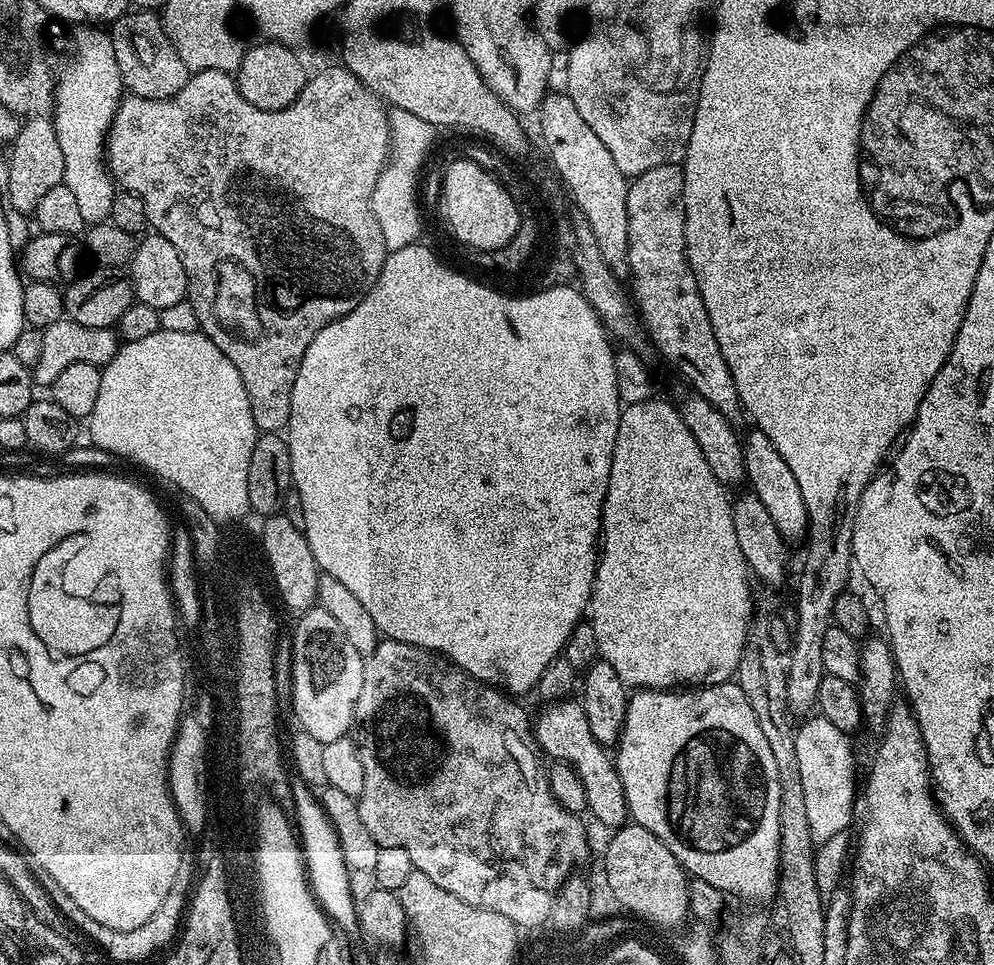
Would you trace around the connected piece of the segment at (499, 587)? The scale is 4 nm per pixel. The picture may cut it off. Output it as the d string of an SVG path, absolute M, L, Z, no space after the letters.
M417 242L410 246L393 248L388 253L386 262L370 289L366 298L350 310L341 320L330 322L322 330L318 330L314 342L306 346L306 354L302 358L302 366L298 366L298 378L294 378L294 394L290 394L290 418L286 429L286 441L289 448L290 466L292 467L292 481L295 492L302 498L302 510L306 514L304 523L304 536L310 542L310 550L314 554L316 564L321 573L330 578L338 578L342 586L347 586L358 602L374 618L374 626L381 637L406 642L414 646L428 648L447 656L455 667L470 673L474 679L481 680L483 684L493 685L505 693L532 692L536 683L542 678L542 670L550 666L563 653L564 645L575 630L576 624L585 619L588 612L588 601L592 598L592 587L596 577L598 563L598 545L602 540L602 521L604 518L604 499L610 482L610 466L614 458L614 442L618 434L618 422L622 405L618 394L618 378L614 374L614 358L616 352L612 348L613 341L606 331L600 316L590 306L579 287L545 287L544 292L536 292L533 296L507 296L496 288L487 288L452 268L447 268L424 242Z

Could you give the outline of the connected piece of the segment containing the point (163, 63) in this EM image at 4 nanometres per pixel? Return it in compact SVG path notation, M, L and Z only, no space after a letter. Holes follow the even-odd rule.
M129 11L117 20L111 21L110 28L114 58L118 58L118 70L122 74L122 82L131 95L141 96L147 100L161 100L178 94L178 90L186 86L190 75L186 62L178 58L178 50L174 50L174 46L168 41L161 17L155 11ZM139 28L145 28L152 33L144 32L141 36L136 36Z

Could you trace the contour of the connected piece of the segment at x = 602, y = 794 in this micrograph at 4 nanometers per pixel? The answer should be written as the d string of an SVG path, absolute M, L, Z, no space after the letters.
M560 698L552 704L540 717L534 720L534 735L537 745L545 757L551 758L560 752L559 759L582 778L586 786L587 811L608 830L624 827L629 819L626 790L622 790L622 778L616 769L616 761L609 749L599 744L590 732L586 711L581 701L576 698Z

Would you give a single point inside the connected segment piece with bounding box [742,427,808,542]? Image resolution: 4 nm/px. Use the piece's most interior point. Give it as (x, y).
(767, 475)

